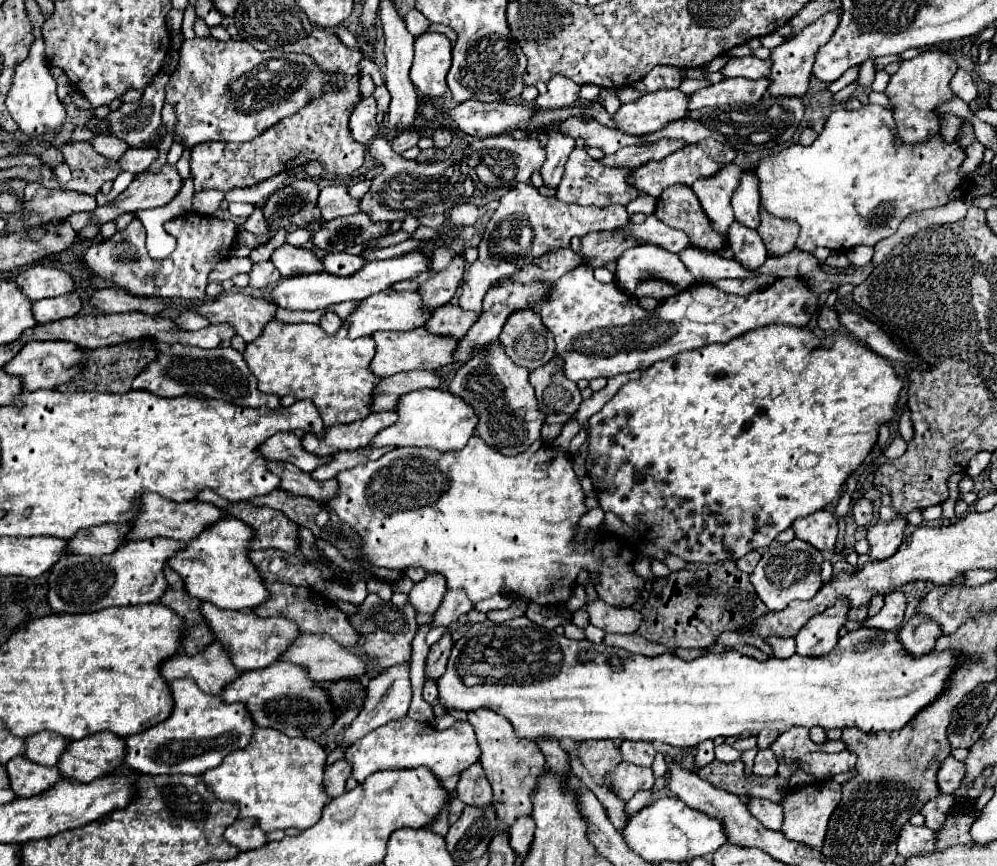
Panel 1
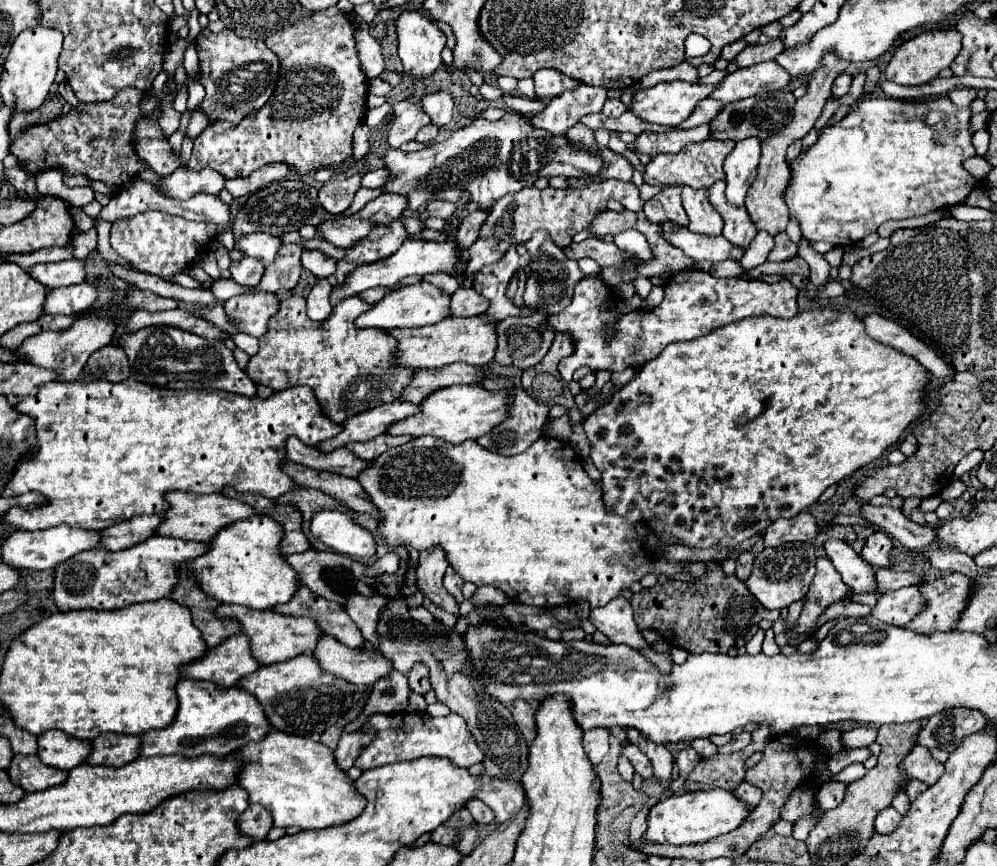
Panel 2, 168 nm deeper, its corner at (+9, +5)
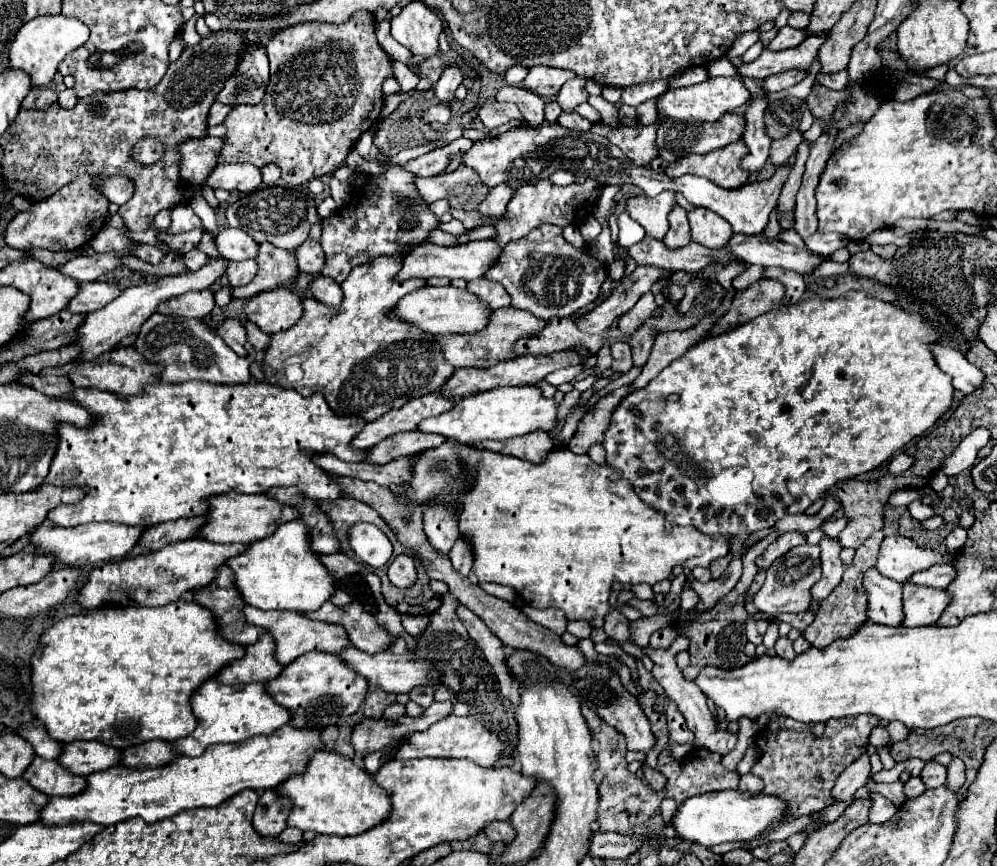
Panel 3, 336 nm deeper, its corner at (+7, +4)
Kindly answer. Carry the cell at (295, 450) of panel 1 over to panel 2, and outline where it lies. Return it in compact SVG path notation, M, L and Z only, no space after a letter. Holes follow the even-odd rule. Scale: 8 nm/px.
M294 436L288 438L286 452L288 452L286 458L292 460L292 462L304 464L304 466L314 468L314 470L328 470L328 472L334 472L334 474L344 474L348 478L358 478L360 472L370 468L370 462L356 458L346 448L338 448L334 452L322 452L318 448L306 446L304 442L300 442Z

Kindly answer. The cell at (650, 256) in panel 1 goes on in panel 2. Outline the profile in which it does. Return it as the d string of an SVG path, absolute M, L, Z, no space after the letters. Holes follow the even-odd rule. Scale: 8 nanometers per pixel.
M622 230L614 236L614 242L620 250L624 252L630 252L634 256L638 256L638 264L620 264L622 268L626 268L628 272L634 272L634 268L646 264L650 258L652 258L652 250L648 246L648 240L644 238L642 232L638 230Z

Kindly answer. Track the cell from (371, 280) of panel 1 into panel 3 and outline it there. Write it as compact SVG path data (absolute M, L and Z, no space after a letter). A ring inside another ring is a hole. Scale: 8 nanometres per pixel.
M424 241L420 245L416 245L402 261L402 269L398 271L398 279L412 279L412 277L422 277L422 279L430 279L430 277L448 277L448 279L478 279L486 273L488 267L492 267L500 255L502 247L492 241L468 241L468 243L460 243L460 245L452 245L452 247L444 247L444 245L436 245L430 241Z

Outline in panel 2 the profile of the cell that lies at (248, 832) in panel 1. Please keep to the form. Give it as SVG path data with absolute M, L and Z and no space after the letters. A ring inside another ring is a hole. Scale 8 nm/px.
M250 804L246 812L242 812L238 820L238 828L242 834L250 836L254 842L266 840L266 834L272 828L272 814L264 806Z

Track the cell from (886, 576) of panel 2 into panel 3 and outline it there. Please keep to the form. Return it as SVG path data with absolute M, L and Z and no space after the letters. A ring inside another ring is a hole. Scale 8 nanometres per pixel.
M932 565L930 569L914 573L908 581L924 587L936 587L936 589L946 589L950 581L956 577L956 571L952 565Z

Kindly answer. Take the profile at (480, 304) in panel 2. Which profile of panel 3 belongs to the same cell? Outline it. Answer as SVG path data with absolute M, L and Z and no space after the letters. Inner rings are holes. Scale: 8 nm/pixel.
M474 279L474 281L468 281L466 289L470 293L474 293L480 301L488 303L488 307L494 307L494 309L500 309L500 307L508 307L510 305L510 295L506 293L506 289L496 283L496 281L490 281L490 279Z

